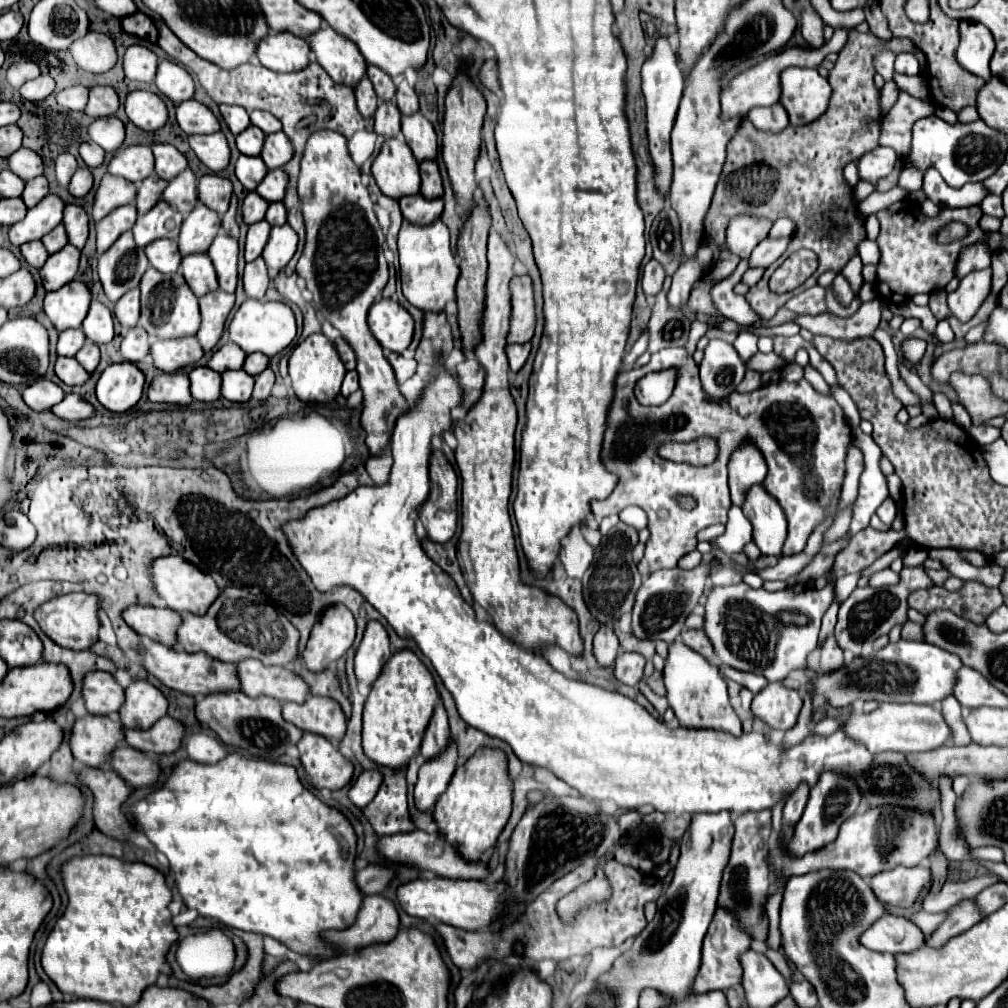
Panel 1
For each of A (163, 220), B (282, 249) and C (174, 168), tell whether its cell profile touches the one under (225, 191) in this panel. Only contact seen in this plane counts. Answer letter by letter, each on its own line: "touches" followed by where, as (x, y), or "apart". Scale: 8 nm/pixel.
A: apart
B: apart
C: apart

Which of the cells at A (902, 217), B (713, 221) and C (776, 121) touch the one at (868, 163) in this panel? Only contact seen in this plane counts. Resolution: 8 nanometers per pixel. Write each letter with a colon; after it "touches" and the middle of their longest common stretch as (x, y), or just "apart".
A: apart
B: touches (867, 151)
C: apart

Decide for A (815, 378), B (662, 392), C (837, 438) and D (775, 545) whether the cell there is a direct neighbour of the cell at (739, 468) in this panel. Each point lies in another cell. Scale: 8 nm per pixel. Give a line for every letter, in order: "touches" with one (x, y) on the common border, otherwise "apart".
A: apart
B: apart
C: touches (731, 455)
D: touches (748, 490)

